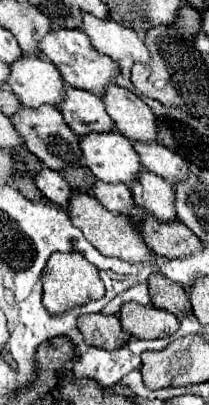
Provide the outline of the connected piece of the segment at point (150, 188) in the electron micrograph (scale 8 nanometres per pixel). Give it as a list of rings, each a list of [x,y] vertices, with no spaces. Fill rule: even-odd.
[[[144,171],[138,181],[130,187],[132,197],[138,207],[146,209],[150,215],[154,215],[162,223],[174,223],[176,221],[176,191],[168,181],[162,177],[154,177],[154,173]]]

